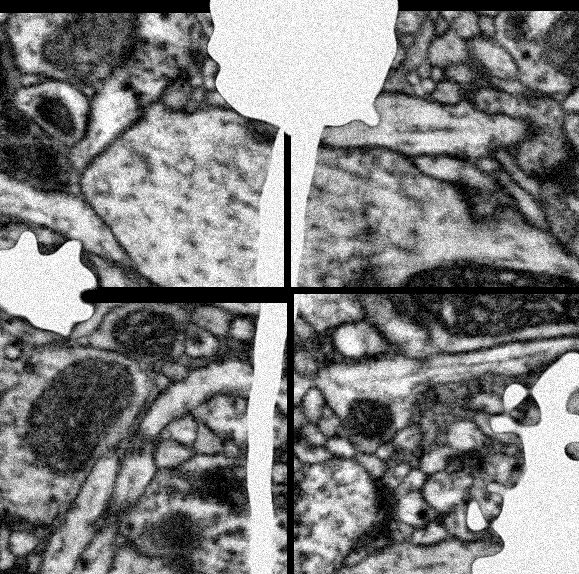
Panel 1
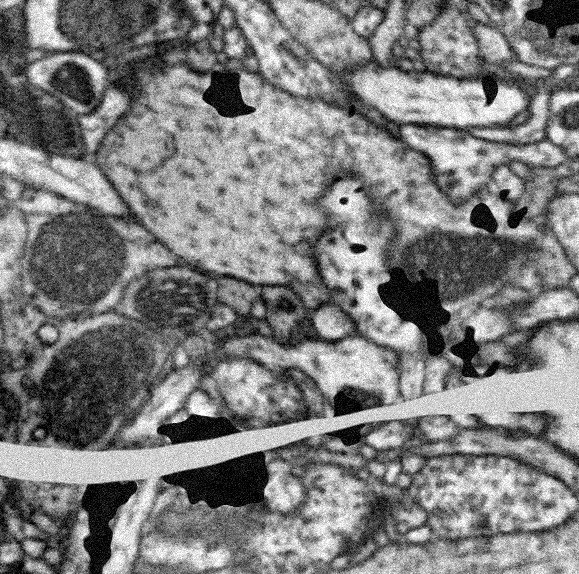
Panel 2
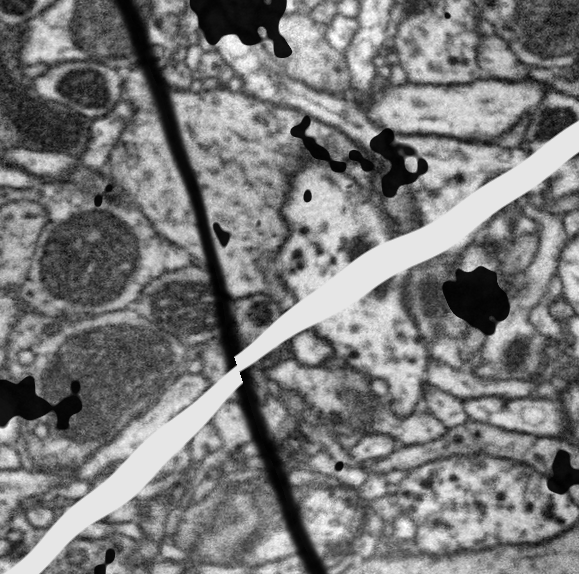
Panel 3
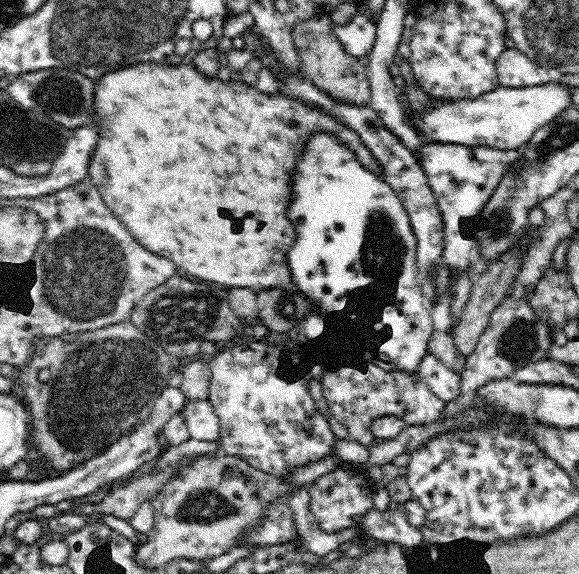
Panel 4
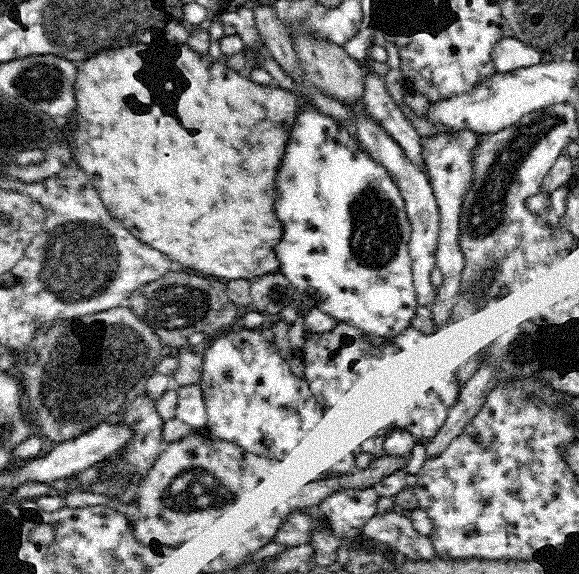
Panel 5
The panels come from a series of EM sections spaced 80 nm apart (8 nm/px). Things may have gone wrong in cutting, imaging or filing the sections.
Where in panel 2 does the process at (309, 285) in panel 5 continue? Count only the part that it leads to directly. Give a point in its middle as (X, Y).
(352, 259)

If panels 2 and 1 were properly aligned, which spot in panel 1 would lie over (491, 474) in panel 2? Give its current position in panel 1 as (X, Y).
(504, 476)

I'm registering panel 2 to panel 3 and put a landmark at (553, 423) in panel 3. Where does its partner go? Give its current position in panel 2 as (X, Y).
(554, 425)

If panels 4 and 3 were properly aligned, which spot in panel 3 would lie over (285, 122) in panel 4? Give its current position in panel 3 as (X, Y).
(262, 119)

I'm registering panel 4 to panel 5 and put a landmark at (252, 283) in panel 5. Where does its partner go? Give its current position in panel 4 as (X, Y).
(258, 290)

